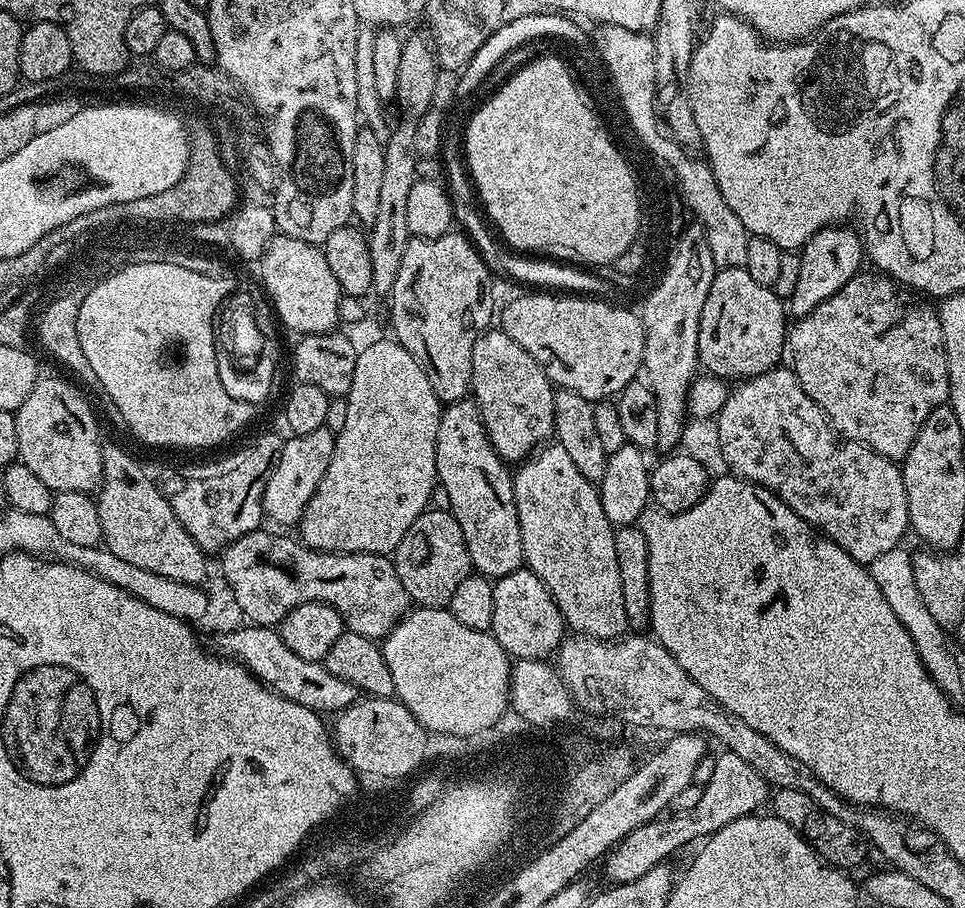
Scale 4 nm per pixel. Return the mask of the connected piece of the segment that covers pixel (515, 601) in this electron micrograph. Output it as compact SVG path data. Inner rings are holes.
M522 567L514 574L506 574L495 581L492 589L494 590L494 622L490 631L502 646L502 650L506 650L509 657L516 660L548 660L551 652L553 655L559 649L566 636L564 615L558 610L548 587L531 570Z

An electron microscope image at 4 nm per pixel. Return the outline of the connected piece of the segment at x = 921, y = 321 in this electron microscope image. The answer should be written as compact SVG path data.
M861 270L857 272L838 294L826 298L822 306L818 306L810 314L799 317L790 328L790 367L796 373L798 382L806 394L821 408L827 416L829 424L844 440L853 440L866 445L870 450L882 454L887 460L903 461L904 456L910 450L910 446L916 440L916 435L922 430L926 418L937 408L939 404L948 400L948 359L944 353L944 335L940 325L940 314L935 307L931 308L927 299L921 298L913 289L905 288L896 283L891 276L885 276L875 270Z

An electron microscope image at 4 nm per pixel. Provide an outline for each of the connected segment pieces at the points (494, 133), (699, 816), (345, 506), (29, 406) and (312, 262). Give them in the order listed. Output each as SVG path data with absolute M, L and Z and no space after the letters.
M556 60L543 61L537 68L527 68L525 76L516 77L512 84L508 84L505 92L501 92L500 97L492 100L489 108L484 108L481 116L476 116L476 125L474 130L468 136L463 137L462 144L466 149L466 164L470 169L471 183L478 193L482 202L483 211L487 219L500 227L500 232L513 244L513 249L528 250L524 248L565 248L568 252L573 252L576 256L581 256L588 264L606 264L611 265L631 244L638 239L636 232L642 224L640 215L639 194L636 191L636 178L630 164L620 156L616 144L612 137L606 131L605 125L599 115L594 111L593 105L589 103L576 89L578 86L577 77L573 69L559 68Z
M727 750L719 753L716 765L712 768L712 773L708 776L708 784L703 785L704 793L702 799L698 801L698 806L694 810L673 815L673 820L657 818L648 824L638 826L626 839L620 841L602 861L604 876L612 884L629 884L642 874L646 874L654 866L665 863L675 854L679 848L684 848L687 844L703 841L712 836L718 830L730 826L743 816L750 816L761 811L760 808L769 803L770 785L763 780L754 770L754 766L742 762L738 754Z
M395 339L376 340L365 348L359 349L356 365L354 366L354 378L352 388L346 397L346 426L335 433L336 445L334 454L330 458L330 466L326 466L326 474L310 502L304 507L304 517L298 525L299 539L308 547L316 549L317 552L375 552L377 554L395 553L396 547L402 542L402 538L410 530L410 526L429 507L432 499L432 490L437 487L436 479L436 439L438 438L438 422L442 405L434 394L434 386L430 386L430 378L422 370L419 362L407 352Z
M56 376L37 379L34 390L26 394L26 402L16 409L18 430L19 463L30 466L30 470L52 493L91 493L99 485L102 474L102 439L100 424L75 383L67 384Z
M280 234L269 244L258 261L264 288L280 315L279 323L293 328L296 334L323 334L333 331L339 321L339 302L342 297L330 266L326 266L323 251L317 245Z

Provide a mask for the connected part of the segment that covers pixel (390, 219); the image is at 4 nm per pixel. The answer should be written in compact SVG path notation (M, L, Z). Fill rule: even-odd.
M420 36L407 37L402 46L402 58L398 61L398 86L396 87L395 107L400 107L400 125L393 127L388 133L387 140L383 141L385 166L383 167L382 187L379 190L378 212L367 229L366 235L370 246L370 266L372 267L372 286L378 293L391 293L394 278L398 278L398 266L402 266L402 254L406 254L406 246L410 233L406 226L406 205L410 189L418 178L416 172L416 131L421 120L429 115L431 103L429 97L434 96L434 54L433 47L427 39Z

